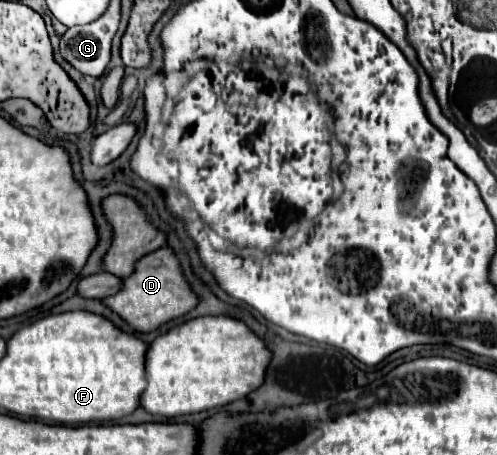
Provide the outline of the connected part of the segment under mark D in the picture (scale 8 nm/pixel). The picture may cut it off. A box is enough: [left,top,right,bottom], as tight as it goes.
[104,247,200,333]

